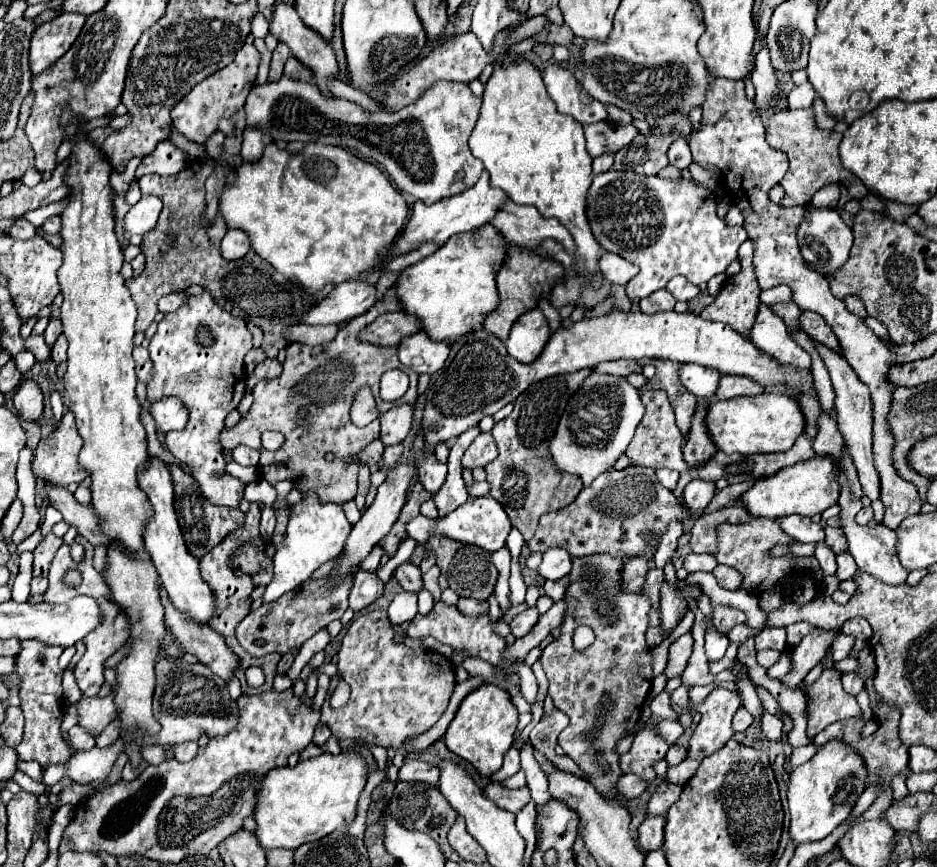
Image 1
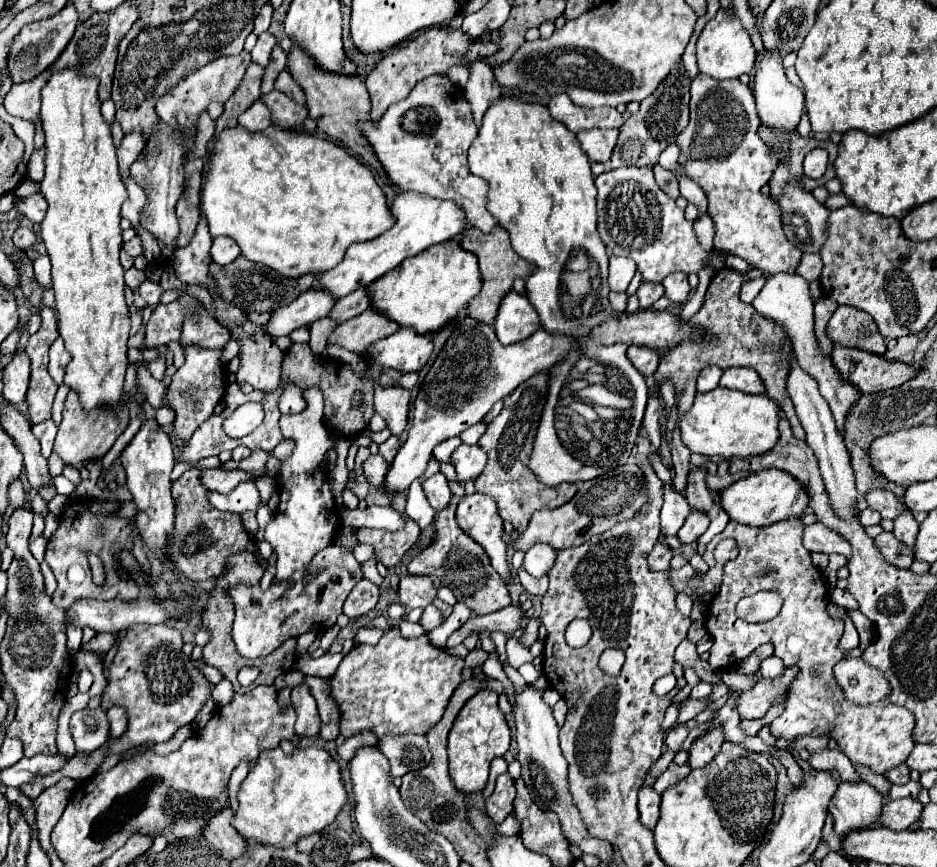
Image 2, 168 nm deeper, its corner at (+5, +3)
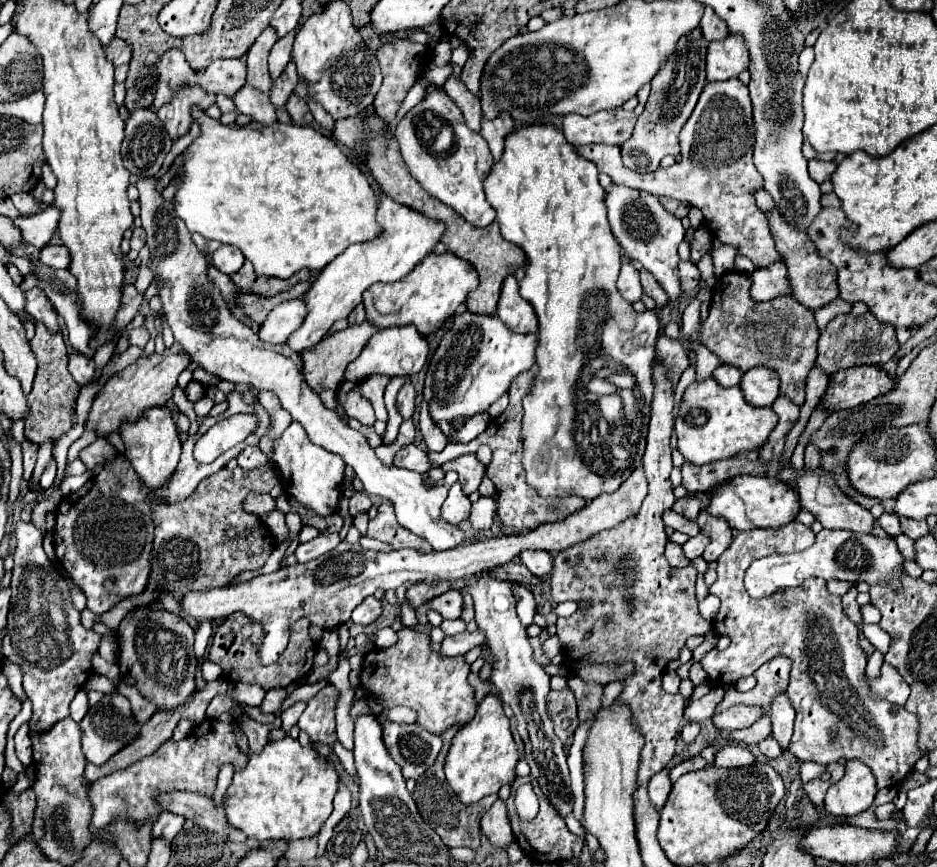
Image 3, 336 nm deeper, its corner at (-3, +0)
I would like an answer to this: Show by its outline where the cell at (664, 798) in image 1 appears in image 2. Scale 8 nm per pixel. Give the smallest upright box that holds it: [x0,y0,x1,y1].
[652,763,690,795]

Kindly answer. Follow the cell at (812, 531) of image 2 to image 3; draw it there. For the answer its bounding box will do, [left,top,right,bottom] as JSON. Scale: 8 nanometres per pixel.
[746,530,904,598]

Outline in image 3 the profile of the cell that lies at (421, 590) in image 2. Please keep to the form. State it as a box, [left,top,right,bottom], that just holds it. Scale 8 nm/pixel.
[428,590,464,620]

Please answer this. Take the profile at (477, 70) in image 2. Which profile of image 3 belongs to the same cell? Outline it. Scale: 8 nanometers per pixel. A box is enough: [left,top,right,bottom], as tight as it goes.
[482,114,514,160]

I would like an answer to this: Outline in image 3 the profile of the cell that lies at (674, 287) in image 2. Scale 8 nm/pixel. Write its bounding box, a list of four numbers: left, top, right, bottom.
[678,260,700,294]

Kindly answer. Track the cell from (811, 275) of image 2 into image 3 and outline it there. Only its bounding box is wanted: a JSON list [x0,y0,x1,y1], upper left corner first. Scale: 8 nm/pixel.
[754,190,838,310]

